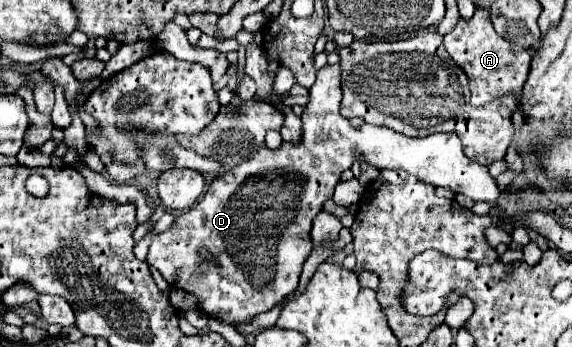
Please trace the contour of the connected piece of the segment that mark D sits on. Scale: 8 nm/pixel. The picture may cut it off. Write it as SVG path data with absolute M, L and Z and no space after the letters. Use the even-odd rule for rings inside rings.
M339 64L323 66L317 72L315 84L309 88L309 102L303 106L301 142L297 144L283 142L277 150L269 150L263 146L247 162L219 174L205 192L205 196L191 210L177 214L175 222L165 232L153 238L147 254L149 266L157 268L161 276L175 288L181 288L183 292L197 296L199 300L197 306L205 316L217 318L225 324L249 322L257 314L277 306L287 294L295 292L303 270L303 262L309 258L313 250L311 222L323 210L323 204L333 198L333 190L341 178L341 172L349 170L353 162L365 160L379 170L405 170L407 174L413 174L435 188L443 186L449 188L451 192L459 192L473 200L495 202L497 198L509 194L509 190L499 190L497 182L489 176L489 170L485 166L471 162L463 154L461 140L453 132L429 134L425 138L409 138L383 126L353 128L349 120L345 120L339 112L341 104L339 84L341 84ZM197 248L211 250L219 258L219 266L203 266L201 272L201 266L197 266Z

